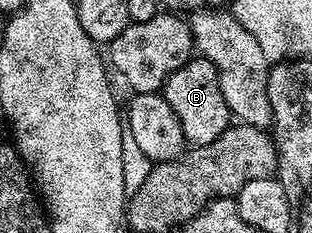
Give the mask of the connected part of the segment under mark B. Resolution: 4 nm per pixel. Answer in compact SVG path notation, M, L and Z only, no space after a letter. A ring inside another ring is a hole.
M195 55L186 65L177 67L173 75L163 82L162 95L173 109L183 132L184 142L192 146L213 143L232 124L233 118L225 103L225 95L221 95L221 83L215 65L209 59Z

